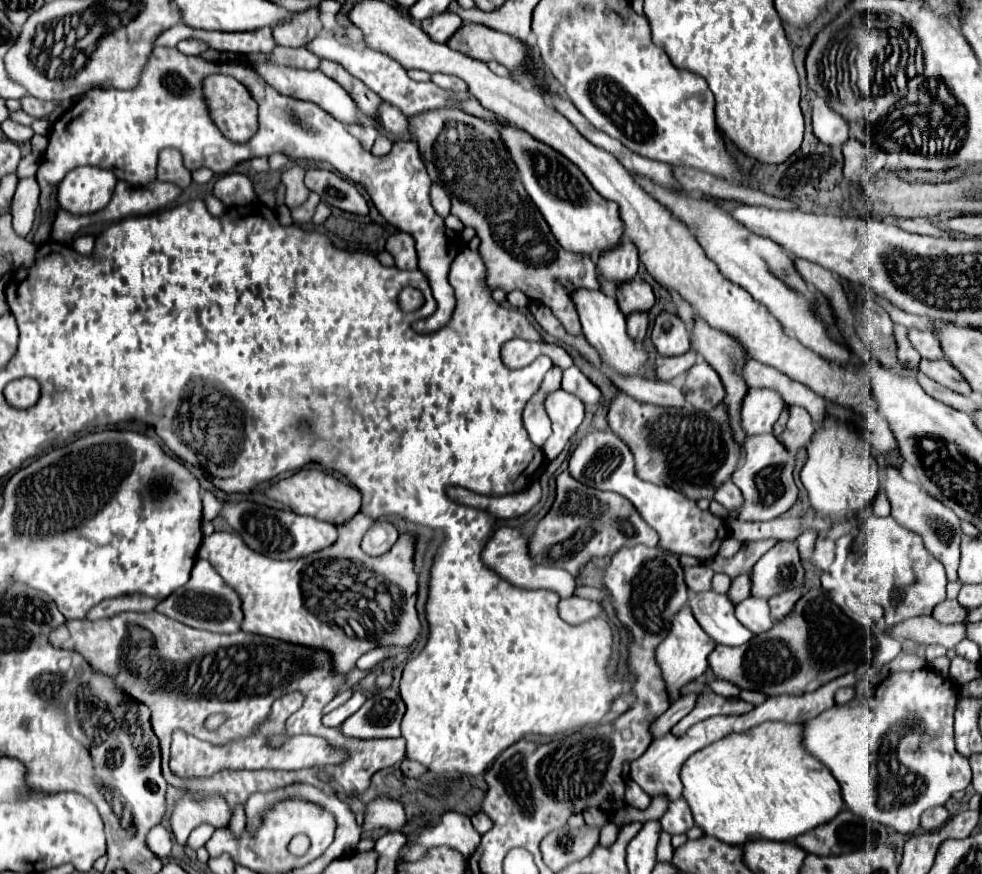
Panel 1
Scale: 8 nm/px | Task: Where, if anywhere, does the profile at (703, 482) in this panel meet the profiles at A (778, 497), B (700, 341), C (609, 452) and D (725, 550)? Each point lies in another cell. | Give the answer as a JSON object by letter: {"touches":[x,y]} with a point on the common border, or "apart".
{"A":{"touches":[736,468]},"B":{"touches":[731,431]},"C":{"touches":[646,480]},"D":"apart"}

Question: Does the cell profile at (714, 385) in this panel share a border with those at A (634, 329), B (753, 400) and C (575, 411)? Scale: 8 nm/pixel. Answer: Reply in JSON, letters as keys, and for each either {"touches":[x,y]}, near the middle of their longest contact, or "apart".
{"A":"apart","B":"apart","C":"apart"}

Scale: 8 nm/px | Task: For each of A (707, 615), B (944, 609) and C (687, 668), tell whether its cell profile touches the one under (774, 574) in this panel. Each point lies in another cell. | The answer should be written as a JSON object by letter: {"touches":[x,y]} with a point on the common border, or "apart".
{"A":"apart","B":"apart","C":"apart"}

